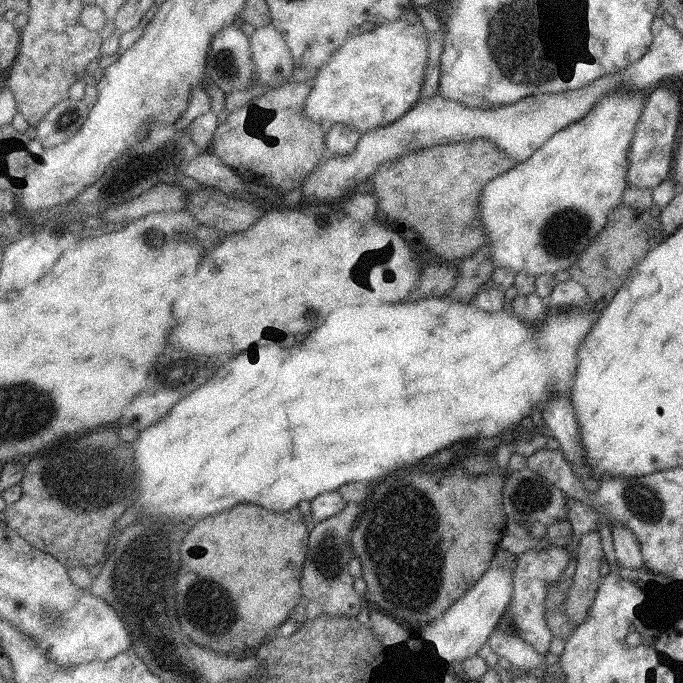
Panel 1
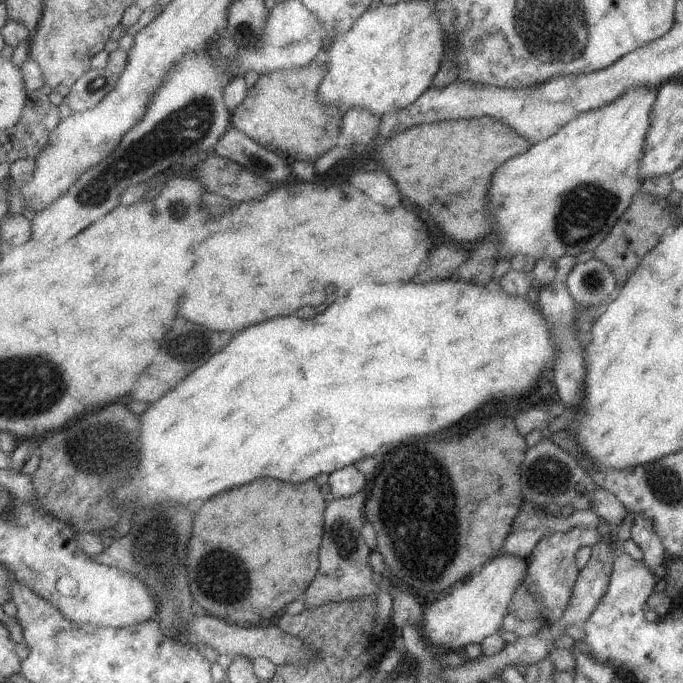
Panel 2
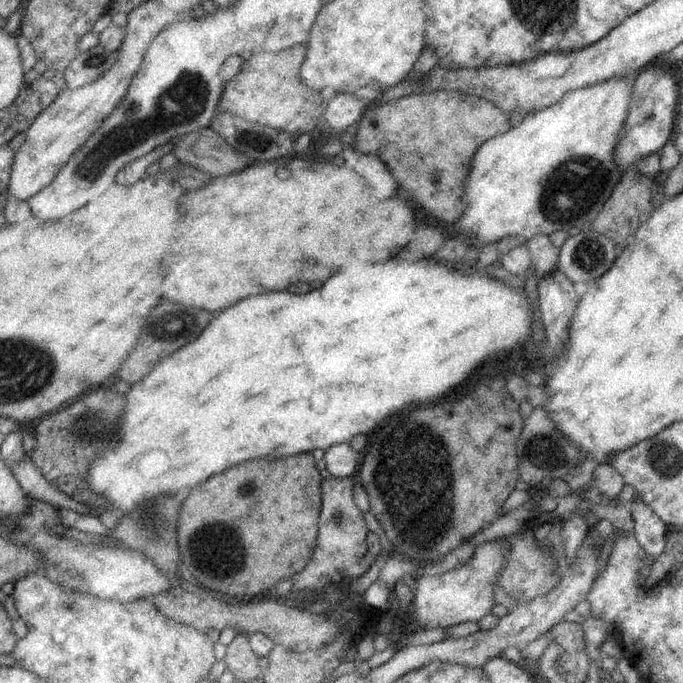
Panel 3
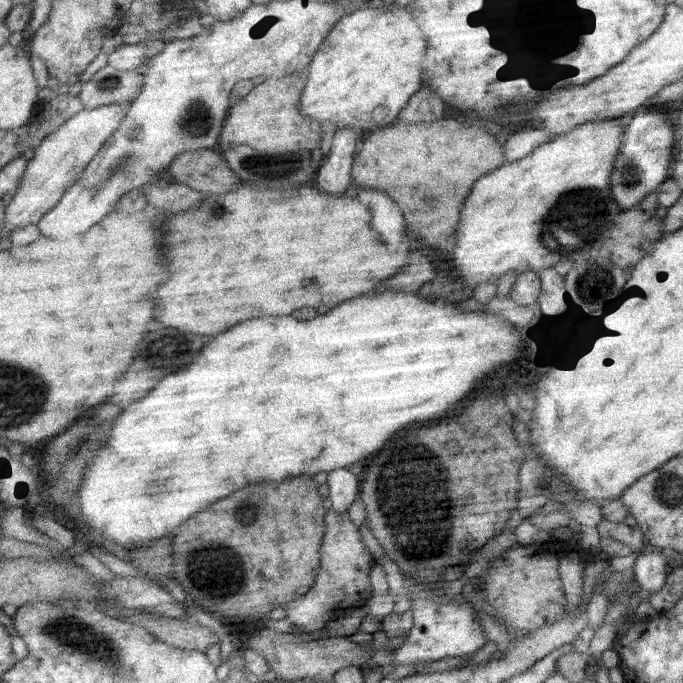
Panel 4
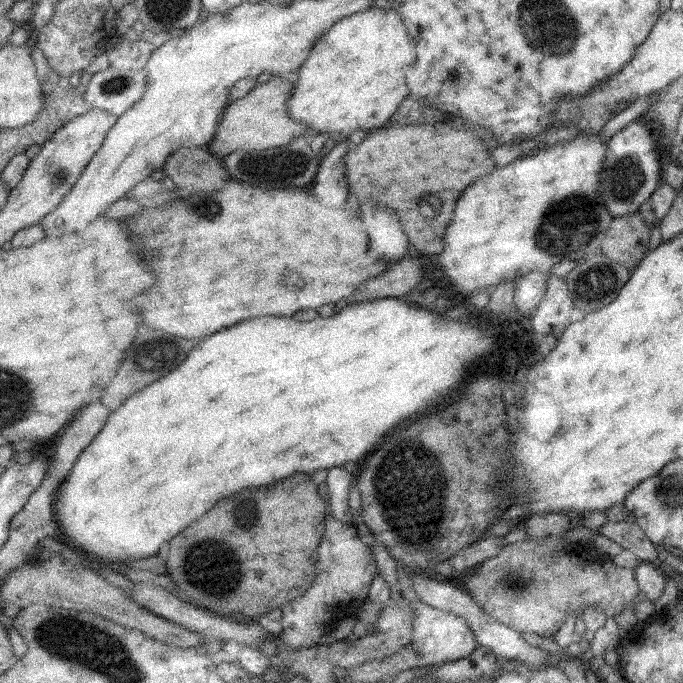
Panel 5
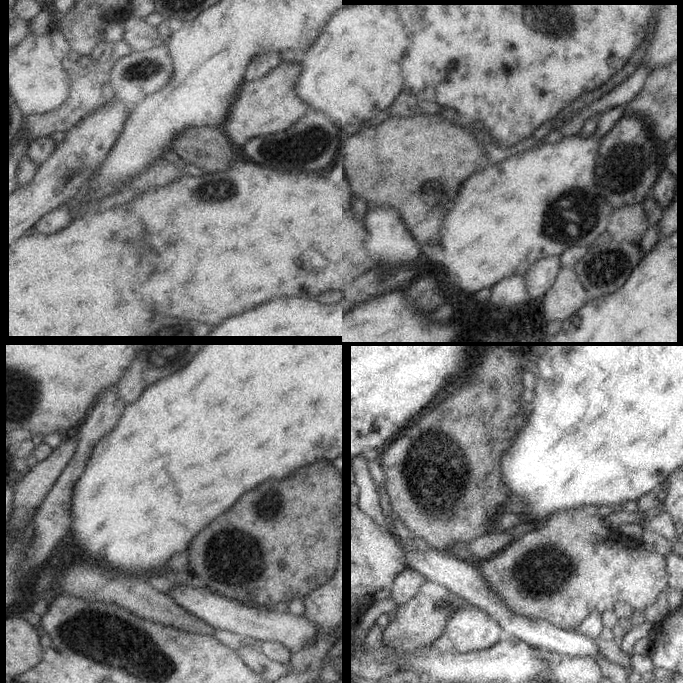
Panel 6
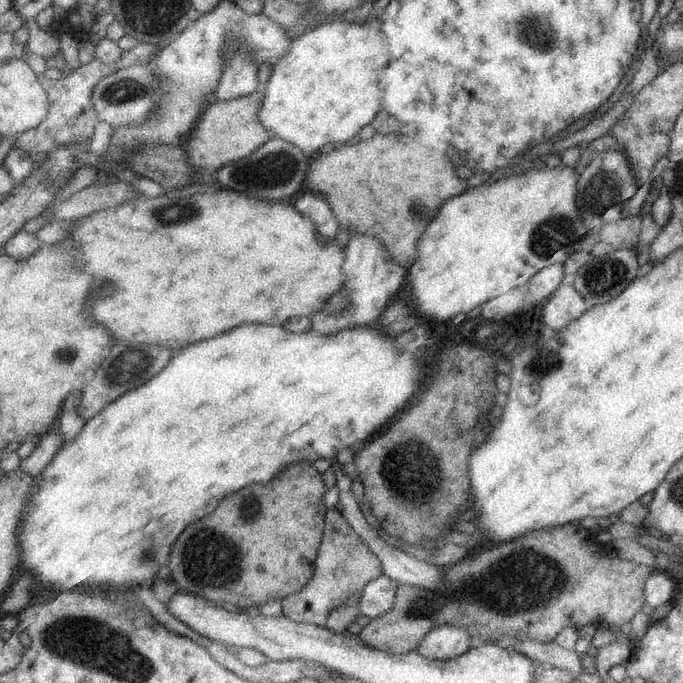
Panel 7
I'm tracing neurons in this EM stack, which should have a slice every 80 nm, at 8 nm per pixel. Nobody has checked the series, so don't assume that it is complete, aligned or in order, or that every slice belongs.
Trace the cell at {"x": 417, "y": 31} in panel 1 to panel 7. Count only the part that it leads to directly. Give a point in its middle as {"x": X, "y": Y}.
{"x": 327, "y": 89}

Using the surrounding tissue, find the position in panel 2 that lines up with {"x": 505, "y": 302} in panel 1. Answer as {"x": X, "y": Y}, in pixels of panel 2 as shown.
{"x": 527, "y": 279}

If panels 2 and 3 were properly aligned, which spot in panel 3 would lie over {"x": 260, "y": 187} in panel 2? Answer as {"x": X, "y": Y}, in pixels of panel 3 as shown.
{"x": 253, "y": 163}

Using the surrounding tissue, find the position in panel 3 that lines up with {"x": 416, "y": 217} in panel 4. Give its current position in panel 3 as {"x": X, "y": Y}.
{"x": 410, "y": 191}

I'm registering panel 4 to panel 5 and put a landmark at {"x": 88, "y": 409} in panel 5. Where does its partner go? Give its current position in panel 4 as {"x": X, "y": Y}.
{"x": 88, "y": 409}

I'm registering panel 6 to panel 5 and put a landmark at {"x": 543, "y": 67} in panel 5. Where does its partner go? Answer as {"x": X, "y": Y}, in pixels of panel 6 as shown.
{"x": 547, "y": 53}

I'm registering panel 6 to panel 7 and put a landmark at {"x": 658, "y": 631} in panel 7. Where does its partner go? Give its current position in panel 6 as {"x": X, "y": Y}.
{"x": 681, "y": 620}

